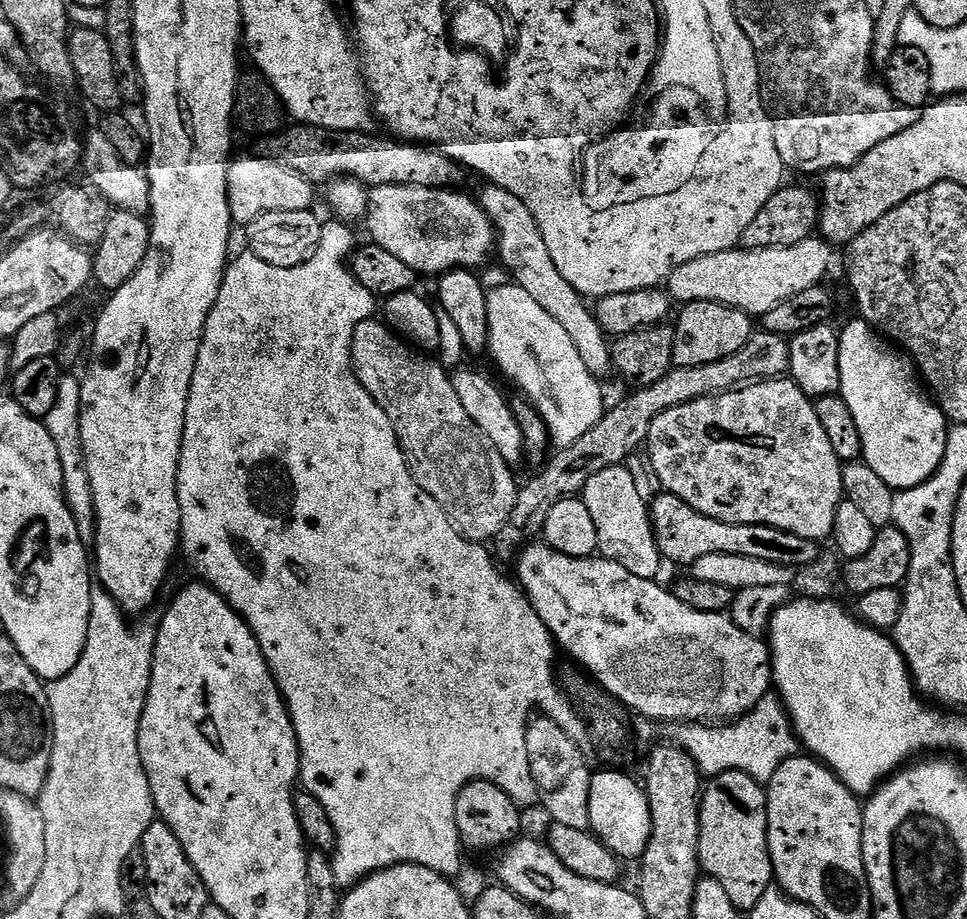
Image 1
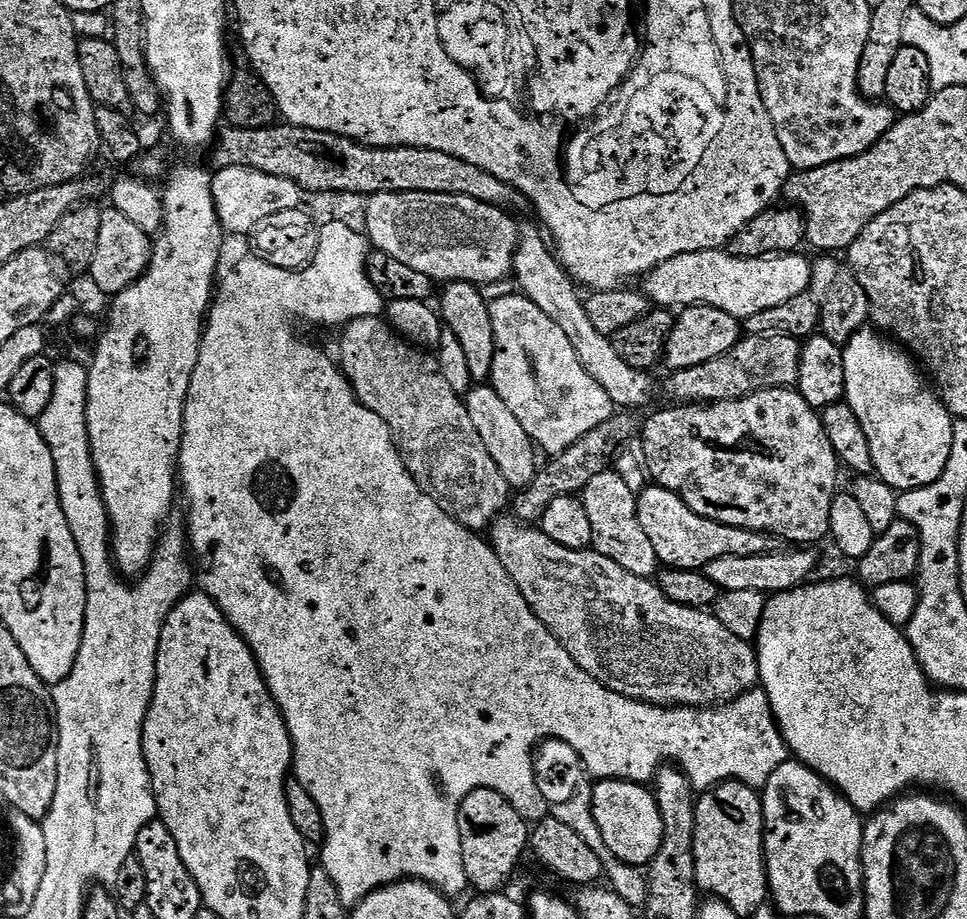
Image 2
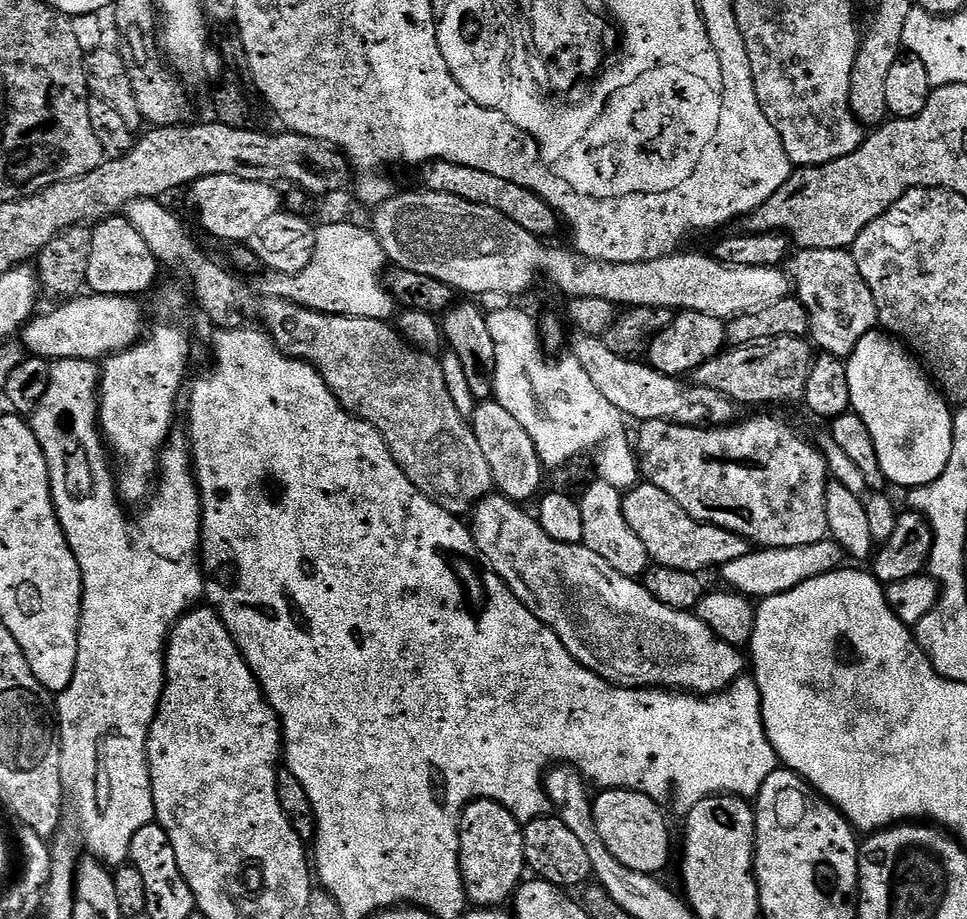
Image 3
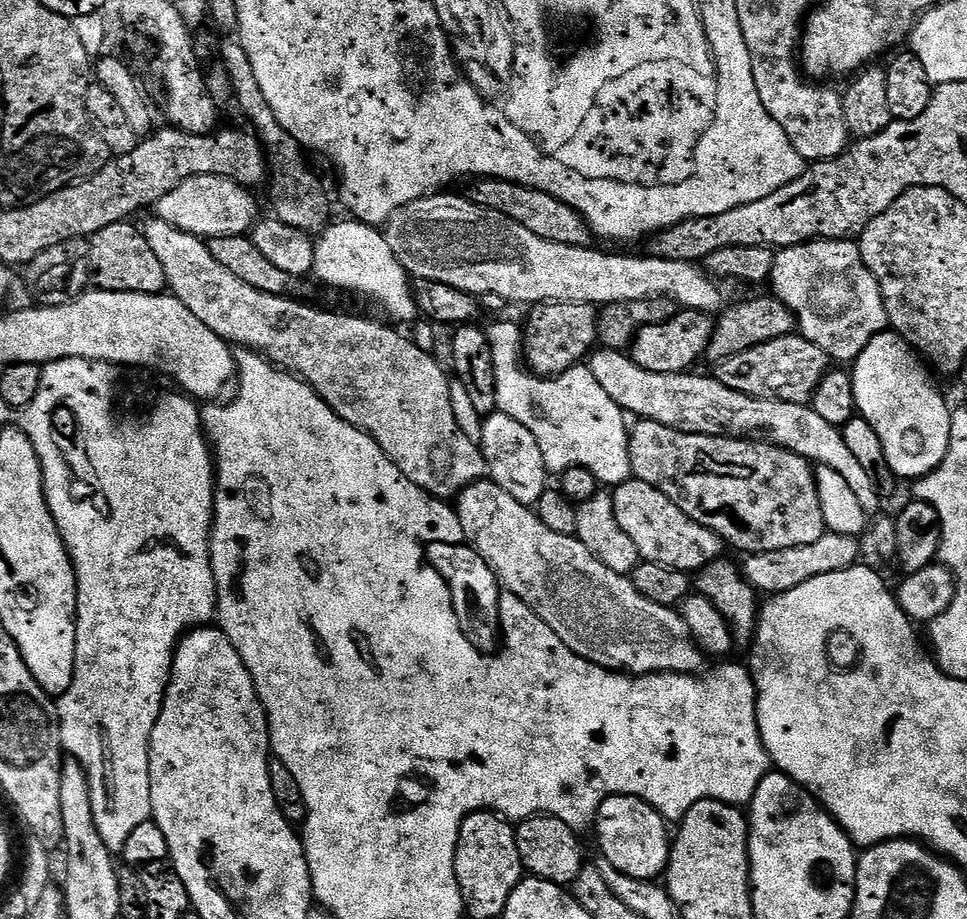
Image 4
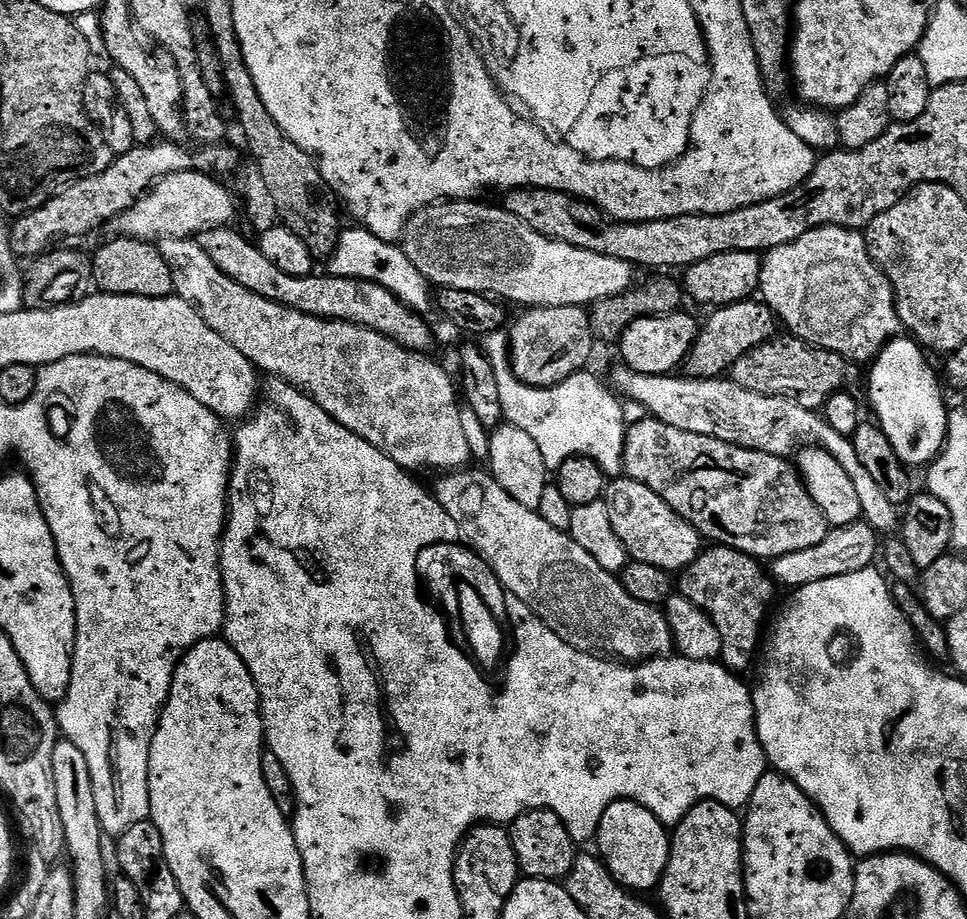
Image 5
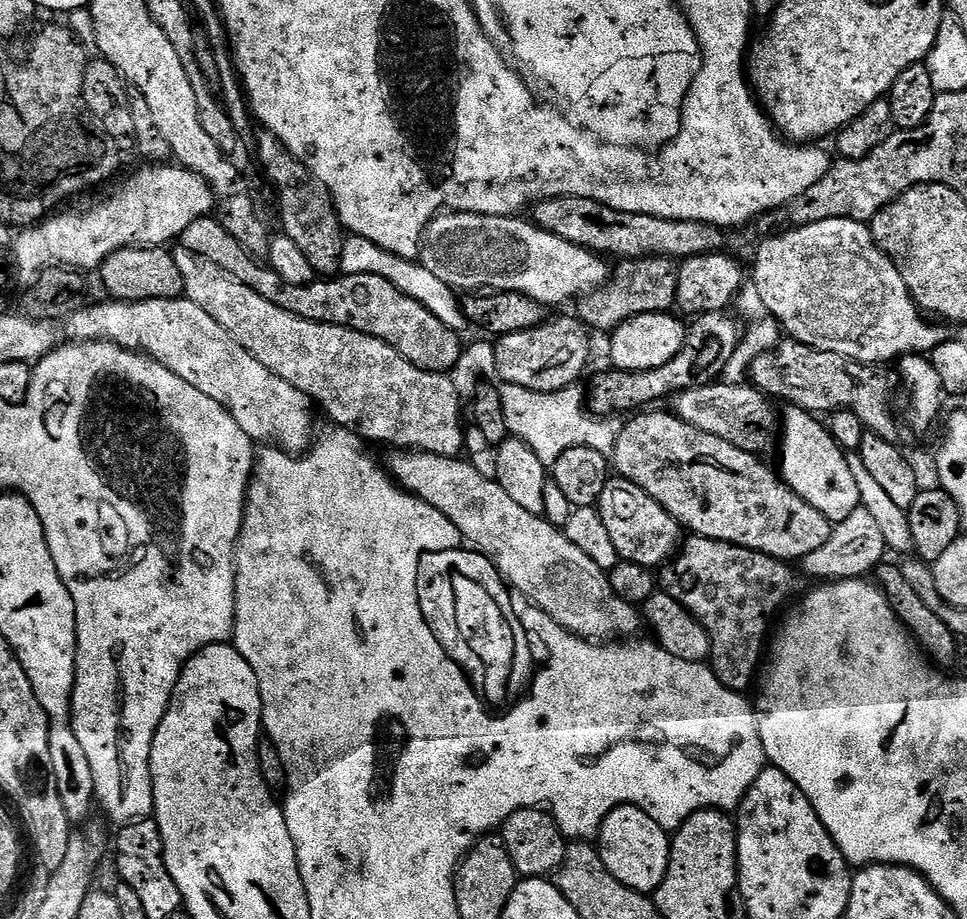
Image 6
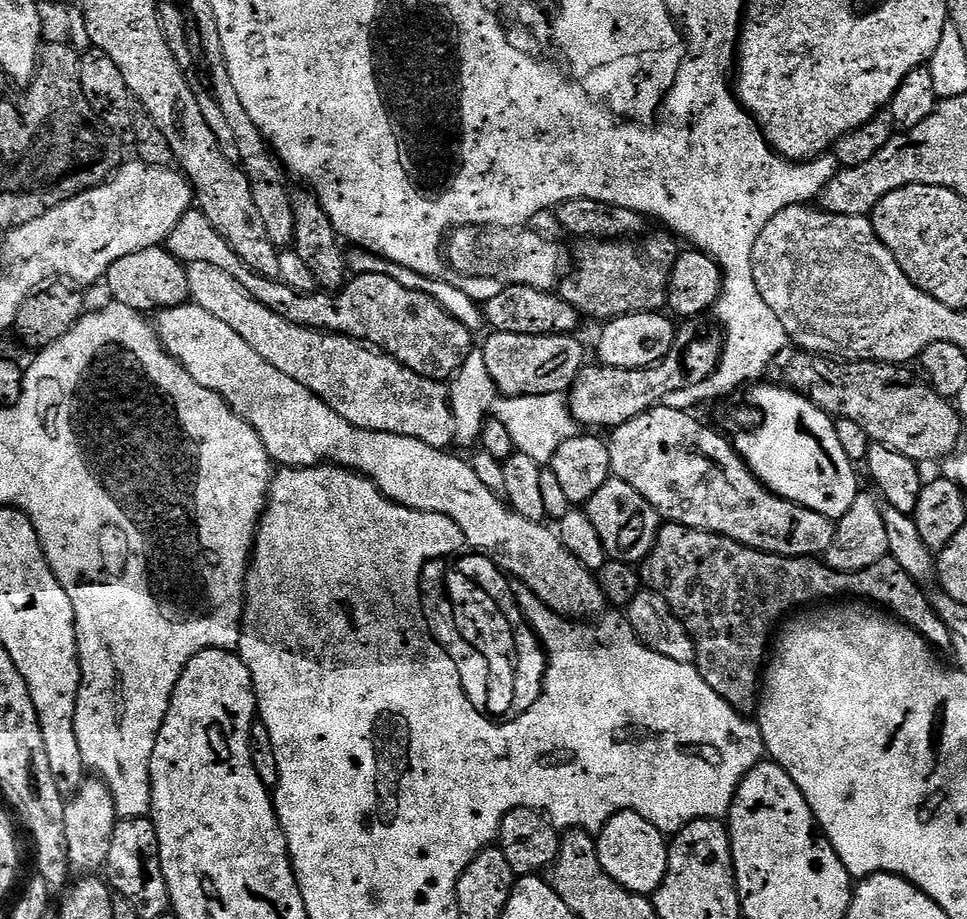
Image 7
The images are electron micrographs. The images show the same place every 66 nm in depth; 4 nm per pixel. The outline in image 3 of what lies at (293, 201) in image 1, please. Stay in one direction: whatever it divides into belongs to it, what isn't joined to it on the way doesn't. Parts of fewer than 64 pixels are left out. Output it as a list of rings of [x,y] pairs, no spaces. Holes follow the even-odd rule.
[[[211,176],[191,185],[192,204],[200,215],[200,224],[212,236],[220,240],[246,242],[252,237],[266,218],[282,211],[282,192],[274,184],[250,182],[237,176]]]

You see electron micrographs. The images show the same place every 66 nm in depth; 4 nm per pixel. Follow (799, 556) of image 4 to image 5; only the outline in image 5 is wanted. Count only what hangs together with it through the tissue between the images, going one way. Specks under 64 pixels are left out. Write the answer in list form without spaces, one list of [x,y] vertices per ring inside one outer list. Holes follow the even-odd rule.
[[[857,522],[844,528],[832,528],[828,537],[818,546],[808,550],[794,550],[792,554],[782,554],[771,561],[770,575],[777,585],[795,590],[810,582],[818,582],[822,578],[832,578],[842,574],[852,574],[863,568],[873,567],[878,556],[878,533],[869,524]]]

